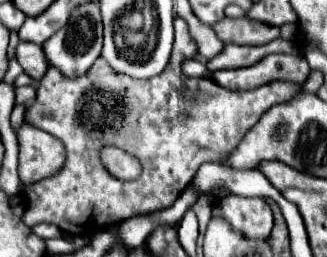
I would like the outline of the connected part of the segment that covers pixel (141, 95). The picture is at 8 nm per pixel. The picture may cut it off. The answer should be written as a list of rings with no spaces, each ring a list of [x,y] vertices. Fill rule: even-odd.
[[[174,18],[174,50],[170,64],[160,76],[148,78],[148,80],[134,80],[130,76],[114,72],[104,58],[98,58],[88,74],[82,74],[80,78],[64,78],[60,70],[50,68],[46,76],[40,80],[38,86],[38,96],[34,106],[26,110],[28,122],[32,126],[50,132],[68,150],[68,160],[64,168],[42,182],[36,182],[32,186],[24,188],[24,196],[28,198],[30,206],[24,214],[24,224],[26,226],[36,226],[36,224],[54,224],[66,234],[82,234],[84,238],[94,236],[94,232],[108,230],[112,224],[124,222],[134,216],[148,216],[160,210],[170,208],[176,198],[186,190],[186,186],[192,182],[196,170],[204,160],[210,162],[220,162],[226,158],[230,150],[234,150],[244,134],[260,120],[260,116],[272,108],[274,104],[286,102],[288,98],[294,96],[296,86],[290,82],[270,82],[254,90],[228,90],[218,86],[214,80],[206,78],[192,78],[192,90],[186,88],[190,78],[182,74],[182,62],[190,60],[196,56],[198,46],[194,38],[188,32],[188,24],[182,18]],[[104,146],[128,146],[128,154],[136,156],[142,164],[142,174],[136,180],[120,180],[114,178],[100,160],[100,150]]]

